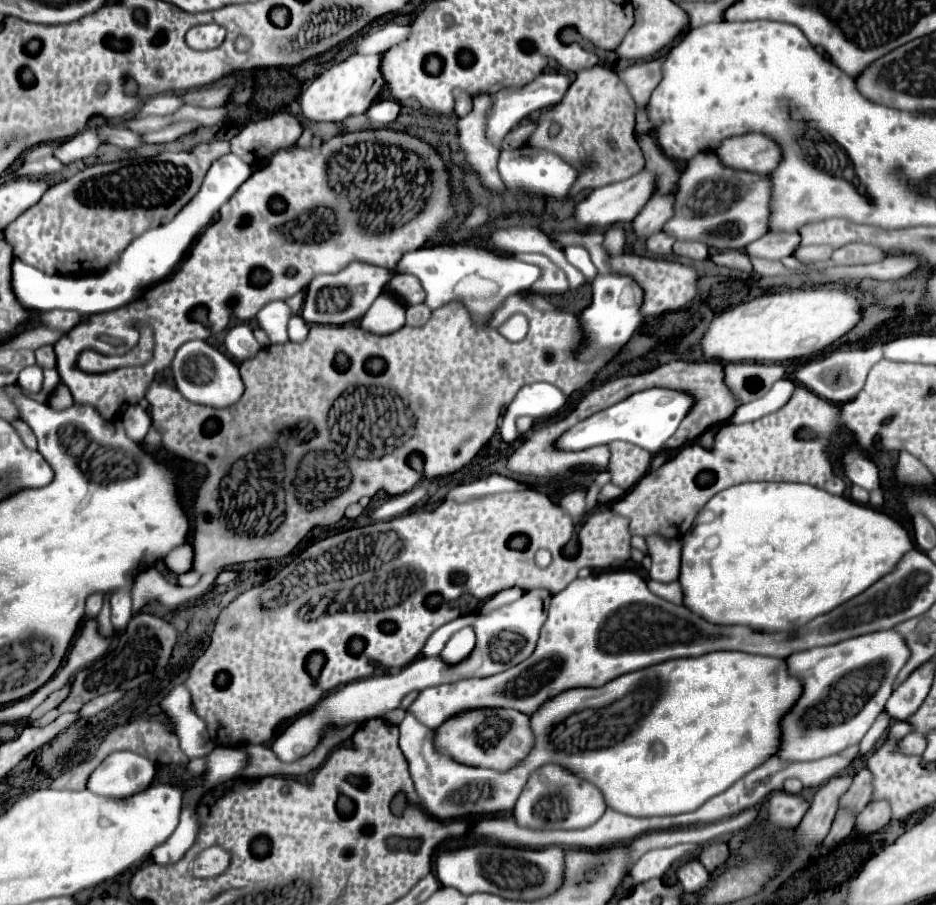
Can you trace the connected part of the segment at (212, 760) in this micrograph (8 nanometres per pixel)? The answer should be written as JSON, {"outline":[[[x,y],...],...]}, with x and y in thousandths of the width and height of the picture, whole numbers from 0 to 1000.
{"outline":[[[231,825],[222,834],[222,845],[218,852],[218,867],[235,867],[252,859],[263,845],[263,832],[250,825]]]}

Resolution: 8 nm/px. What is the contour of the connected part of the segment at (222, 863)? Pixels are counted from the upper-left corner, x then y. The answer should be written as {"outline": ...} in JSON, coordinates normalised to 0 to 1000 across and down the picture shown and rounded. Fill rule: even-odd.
{"outline":[[[222,936],[209,947],[205,965],[209,969],[216,969],[216,971],[233,969],[244,960],[244,956],[246,956],[246,943],[244,940],[237,940],[235,936]]]}

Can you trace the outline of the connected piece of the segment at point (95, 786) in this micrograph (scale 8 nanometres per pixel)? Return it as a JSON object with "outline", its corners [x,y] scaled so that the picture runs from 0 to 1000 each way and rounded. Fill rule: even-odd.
{"outline":[[[126,830],[96,856],[94,872],[113,881],[137,881],[156,872],[167,854],[167,845],[141,830]]]}

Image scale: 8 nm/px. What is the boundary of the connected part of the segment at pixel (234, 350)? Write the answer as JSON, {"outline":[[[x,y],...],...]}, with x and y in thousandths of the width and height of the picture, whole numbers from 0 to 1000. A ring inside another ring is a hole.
{"outline":[[[254,357],[254,359],[246,361],[244,368],[241,368],[241,375],[239,375],[239,381],[241,381],[244,390],[254,401],[261,399],[261,397],[265,397],[265,394],[271,394],[278,388],[278,381],[271,375],[269,361],[265,357]]]}

